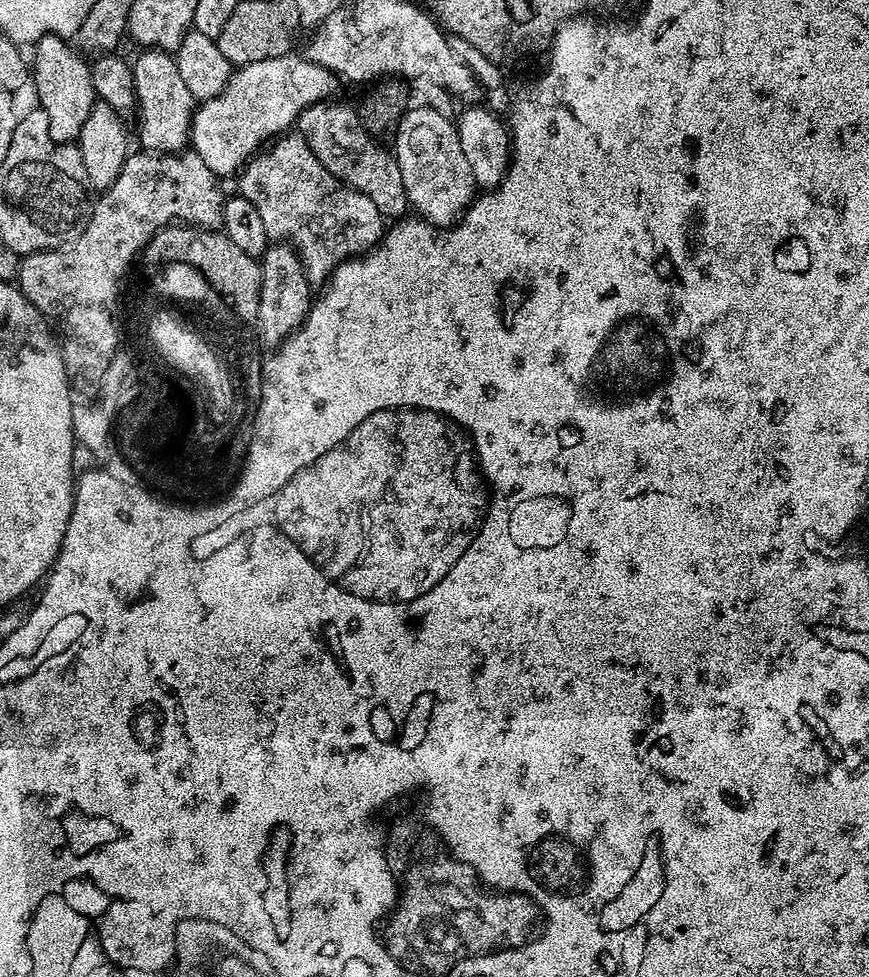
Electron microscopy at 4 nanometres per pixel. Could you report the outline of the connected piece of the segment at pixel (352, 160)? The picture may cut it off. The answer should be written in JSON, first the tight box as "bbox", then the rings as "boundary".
{"bbox":[298,102,410,218],"boundary":[[[321,102],[304,108],[298,121],[299,135],[307,140],[314,158],[318,158],[318,162],[322,162],[322,166],[326,166],[326,170],[330,170],[330,174],[334,174],[343,184],[349,184],[354,190],[366,194],[366,198],[370,198],[370,202],[374,202],[374,206],[378,206],[378,210],[385,218],[403,217],[407,213],[404,211],[409,211],[410,205],[406,190],[402,186],[402,170],[398,170],[395,155],[389,149],[387,152],[380,145],[383,143],[365,130],[359,111],[353,105],[351,108],[348,104],[332,103],[336,102]]]}

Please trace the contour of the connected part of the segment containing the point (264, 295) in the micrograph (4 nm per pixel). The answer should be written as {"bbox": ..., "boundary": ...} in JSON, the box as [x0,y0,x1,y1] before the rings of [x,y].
{"bbox":[255,242,314,342],"boundary":[[[283,242],[269,243],[264,255],[259,257],[262,286],[260,301],[255,315],[260,319],[258,329],[264,333],[267,341],[282,342],[286,337],[300,329],[304,319],[308,317],[308,309],[314,299],[310,291],[308,278],[298,255],[290,244]]]}

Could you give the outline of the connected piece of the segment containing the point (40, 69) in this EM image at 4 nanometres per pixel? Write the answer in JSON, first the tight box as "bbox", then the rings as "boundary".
{"bbox":[30,36,98,141],"boundary":[[[44,36],[36,41],[34,51],[36,53],[30,56],[30,84],[36,87],[38,106],[48,119],[50,138],[75,141],[82,122],[86,122],[90,110],[98,103],[89,61],[63,36]]]}

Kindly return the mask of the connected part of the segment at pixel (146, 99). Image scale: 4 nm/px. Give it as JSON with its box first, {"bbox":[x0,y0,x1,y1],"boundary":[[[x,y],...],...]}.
{"bbox":[132,50,194,154],"boundary":[[[144,50],[132,64],[136,108],[140,112],[140,144],[146,152],[175,154],[185,151],[190,144],[194,101],[182,74],[178,74],[175,55],[159,50]]]}

